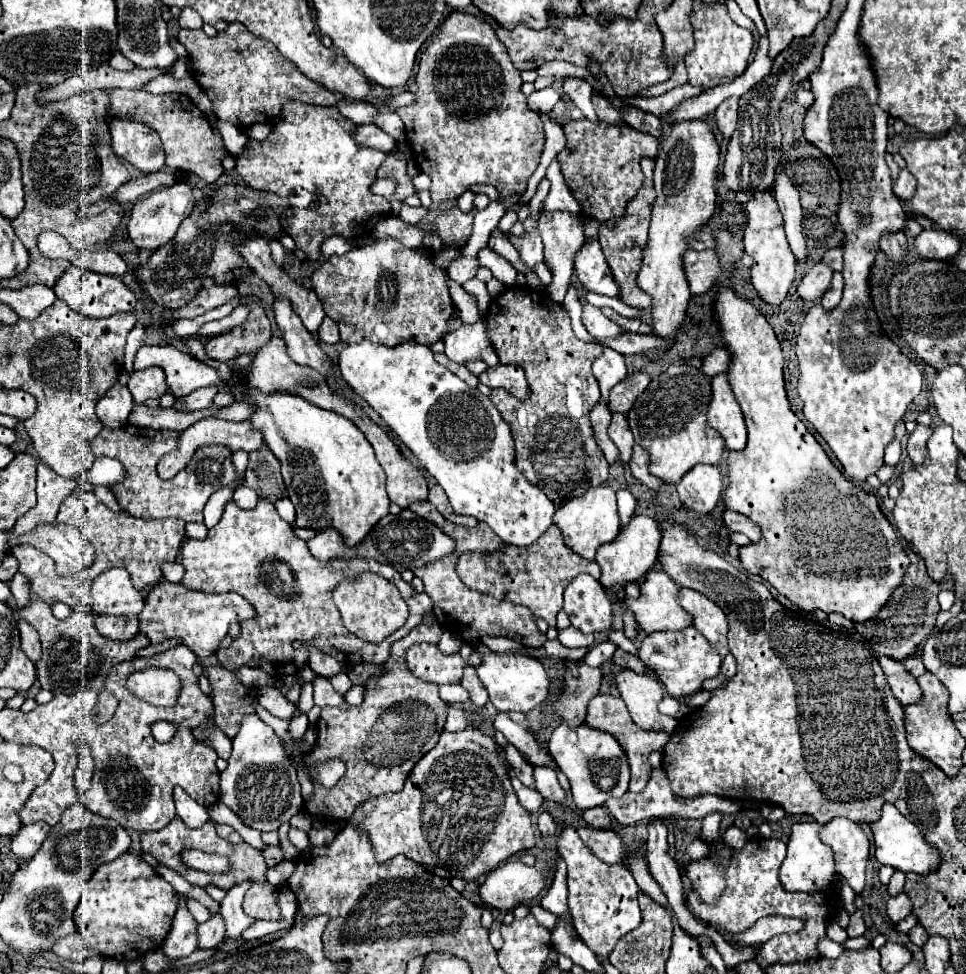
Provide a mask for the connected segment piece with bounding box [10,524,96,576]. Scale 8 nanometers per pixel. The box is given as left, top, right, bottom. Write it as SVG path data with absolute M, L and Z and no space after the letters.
M66 524L40 526L34 534L10 540L10 546L16 544L38 544L38 550L46 552L56 562L60 576L74 576L76 572L90 568L96 558L96 550L88 538L78 528Z

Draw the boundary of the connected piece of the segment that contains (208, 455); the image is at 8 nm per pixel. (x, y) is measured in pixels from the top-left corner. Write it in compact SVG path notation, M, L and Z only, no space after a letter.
M126 424L122 428L110 430L102 428L102 432L92 440L94 456L112 456L120 460L126 468L126 480L122 484L112 486L112 494L116 496L122 510L130 512L130 516L142 520L156 520L156 518L182 518L186 522L202 522L202 510L208 498L222 486L236 480L236 472L232 468L232 452L224 446L210 444L196 450L190 464L178 472L170 480L162 480L156 474L156 462L160 460L160 444L172 448L176 442L178 432L170 430L150 430Z

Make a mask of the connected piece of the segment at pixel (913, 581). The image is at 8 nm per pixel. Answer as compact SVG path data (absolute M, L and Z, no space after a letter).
M908 548L908 556L910 556L910 568L904 576L904 584L900 588L894 590L892 598L888 600L888 604L878 612L878 616L874 616L868 622L856 624L856 630L872 640L872 648L878 654L884 654L892 660L904 660L912 654L916 654L918 646L920 646L920 624L922 626L932 626L936 622L936 614L940 612L938 606L938 592L940 590L950 590L950 580L944 580L942 584L936 584L932 578L924 578L920 584L920 576L928 576L926 568L924 568L924 560L920 556L916 556L910 548Z

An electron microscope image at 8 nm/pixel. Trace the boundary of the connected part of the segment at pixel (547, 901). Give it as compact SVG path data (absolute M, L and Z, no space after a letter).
M558 858L552 886L550 886L548 892L542 896L540 904L542 904L542 908L546 908L548 912L560 916L560 914L568 912L566 898L568 898L568 888L566 888L566 864L562 862L562 858Z

